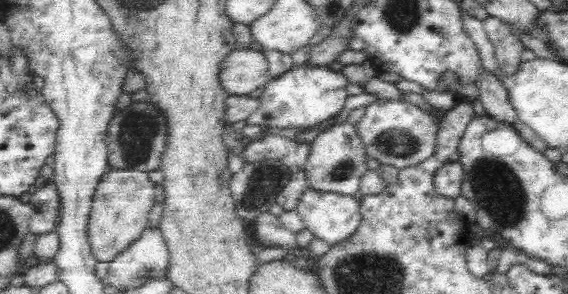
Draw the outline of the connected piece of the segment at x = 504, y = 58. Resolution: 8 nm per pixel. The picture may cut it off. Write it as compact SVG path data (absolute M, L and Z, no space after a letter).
M489 16L483 21L485 33L495 49L495 63L503 75L513 75L523 62L521 55L526 47L511 25Z

